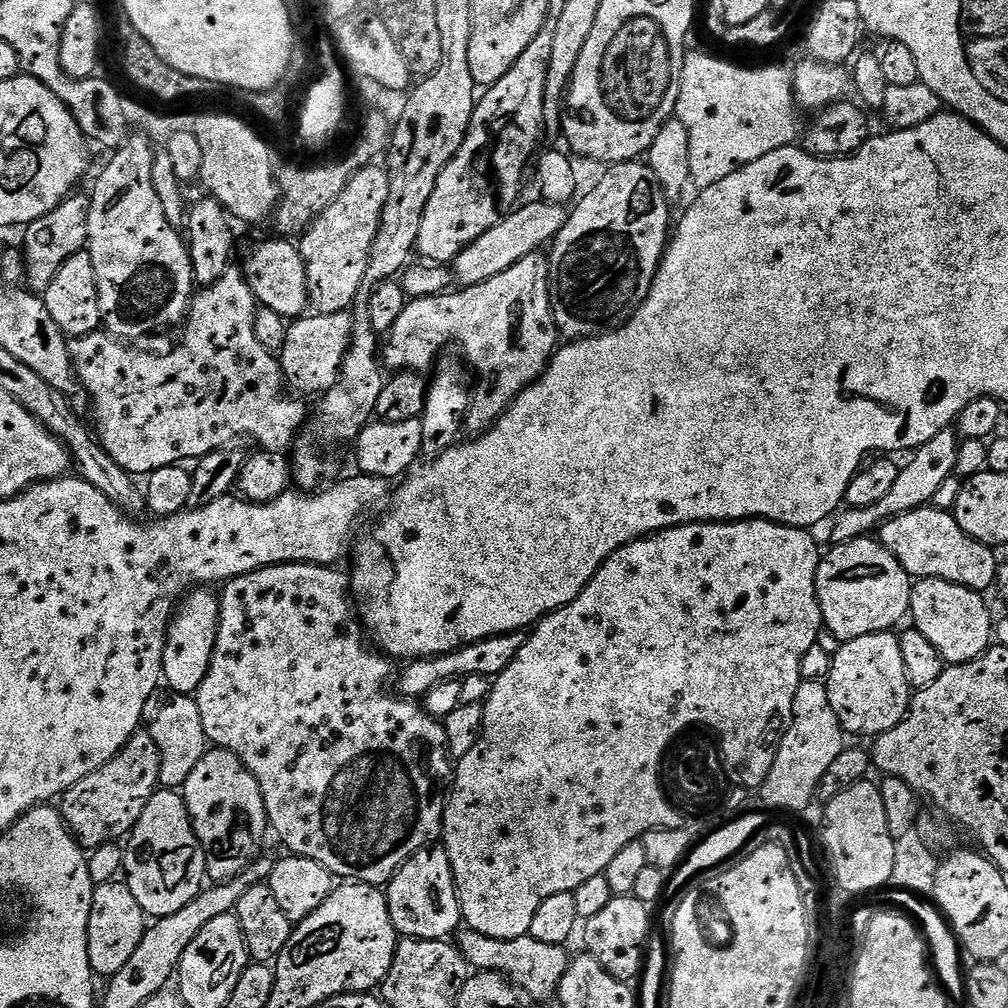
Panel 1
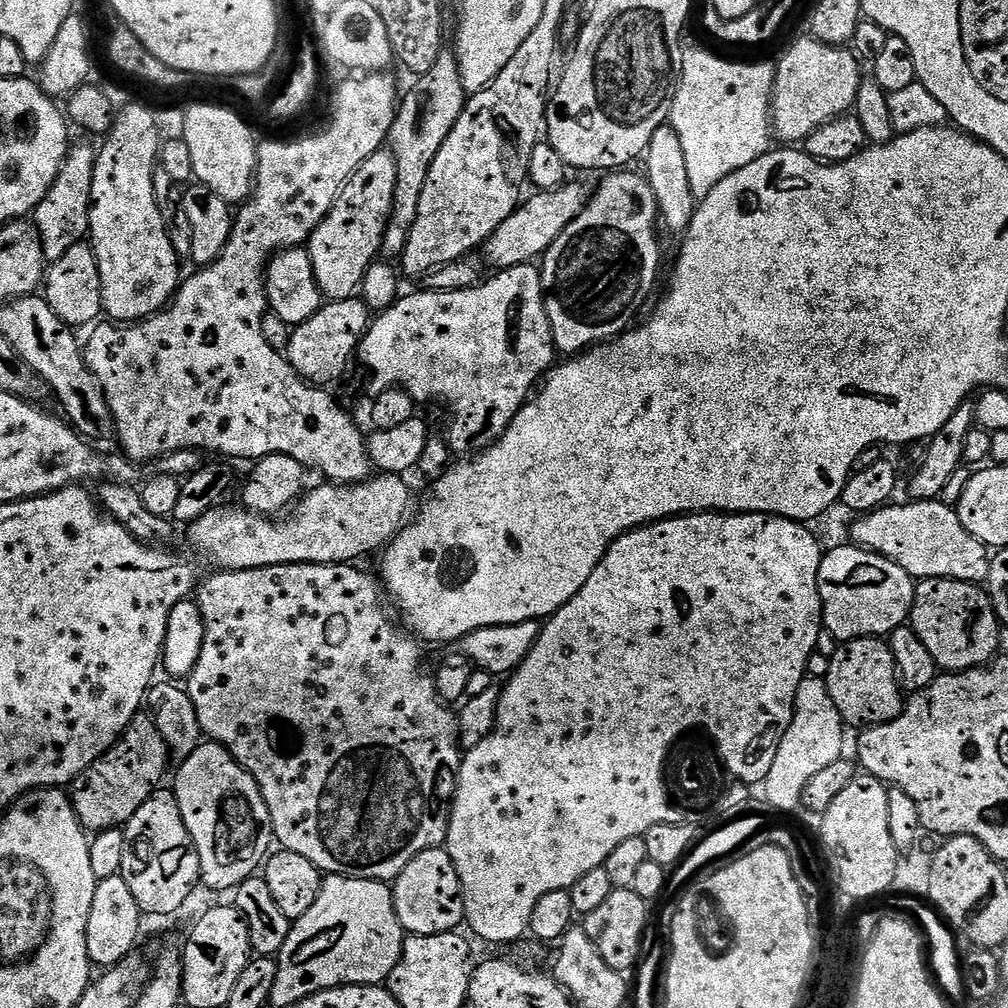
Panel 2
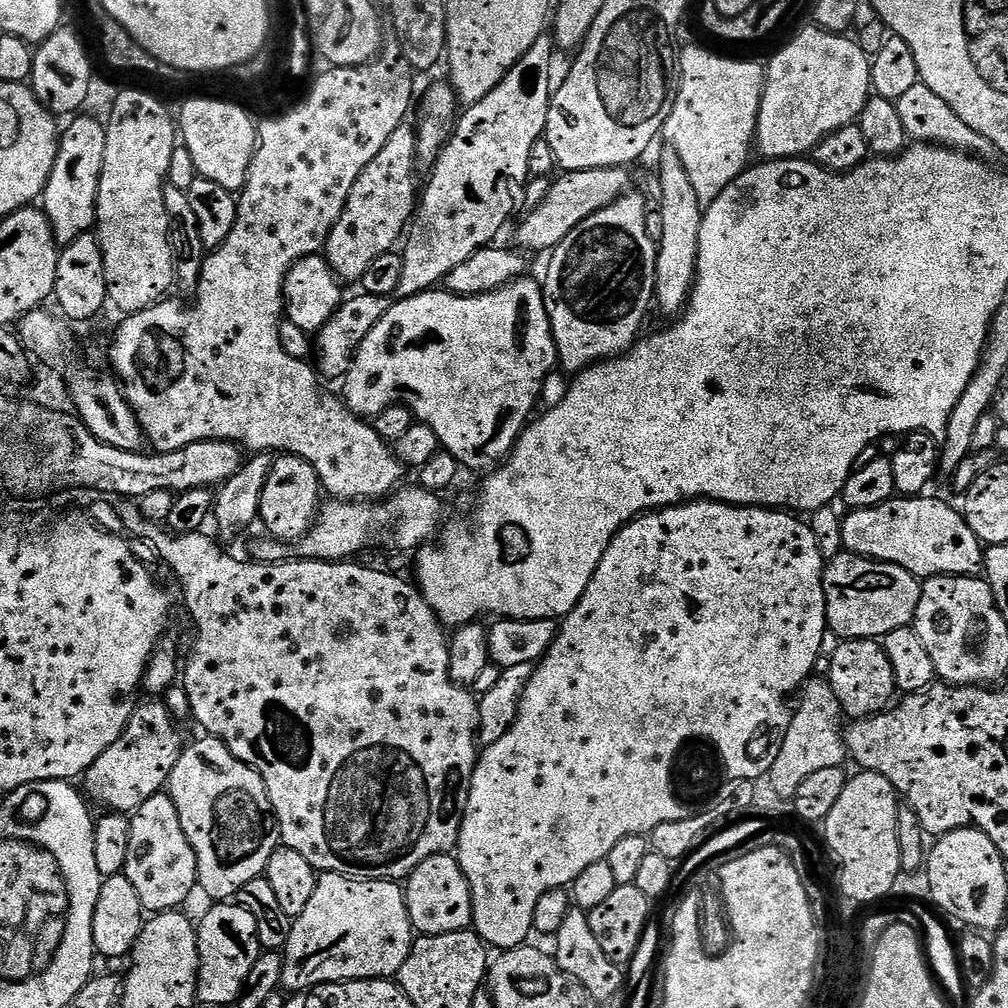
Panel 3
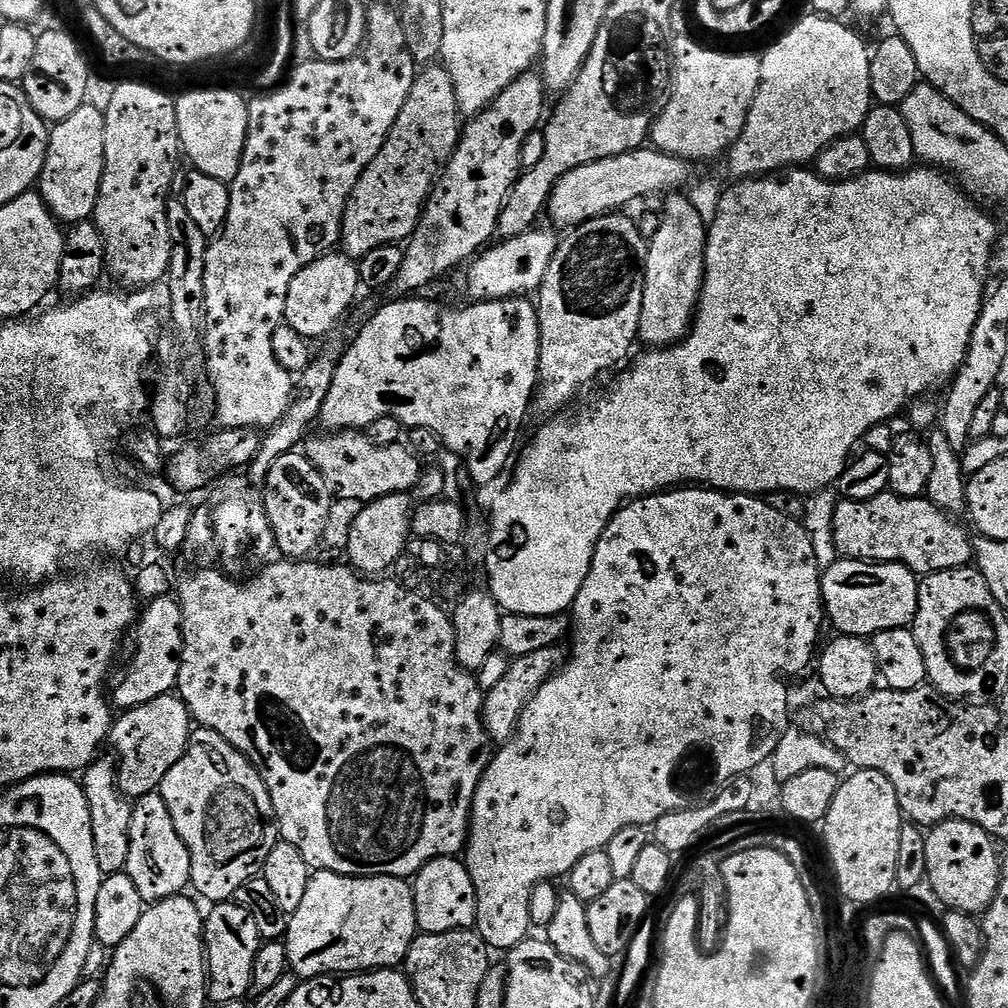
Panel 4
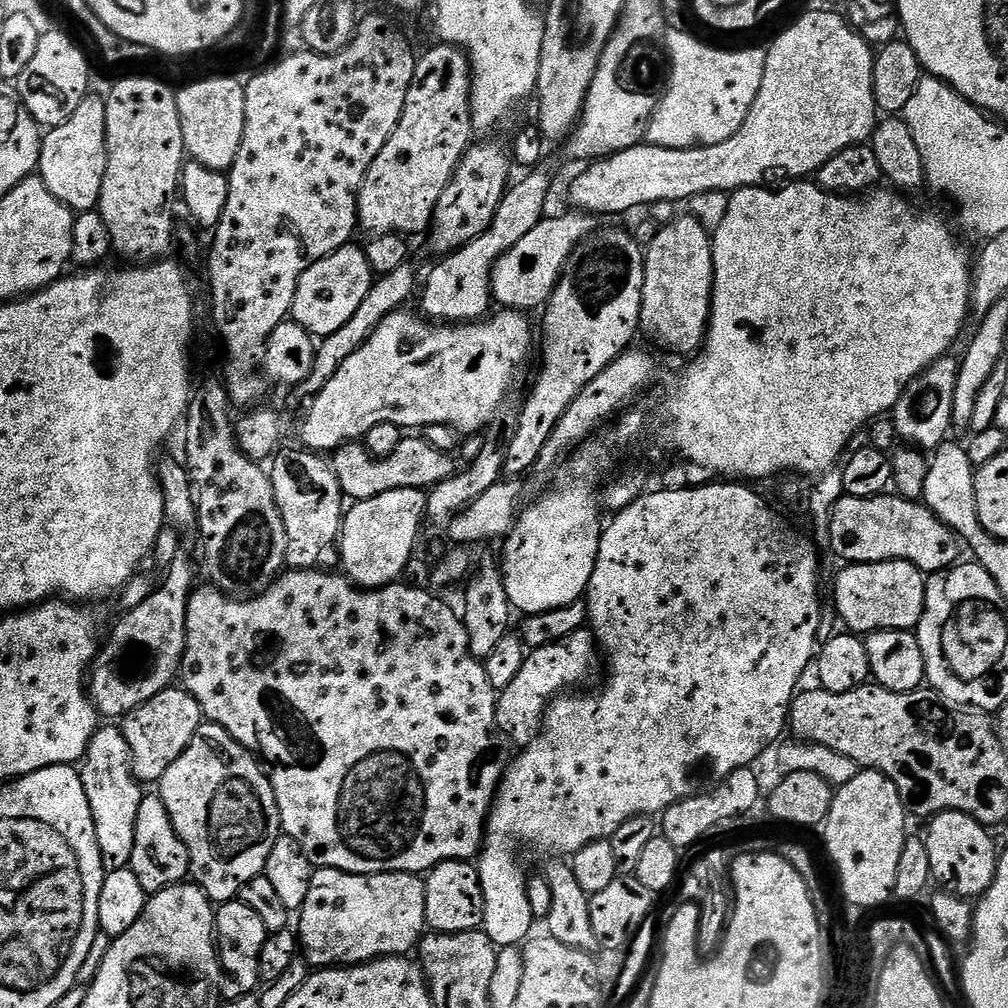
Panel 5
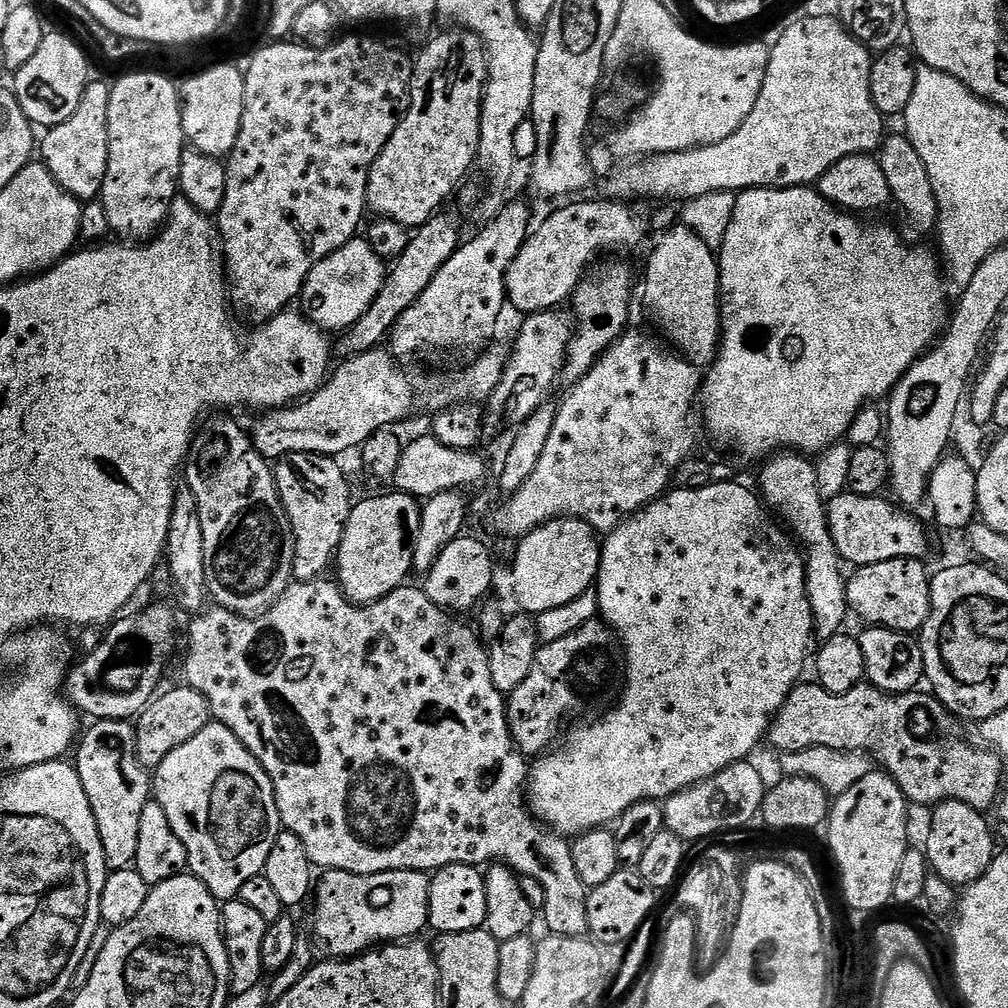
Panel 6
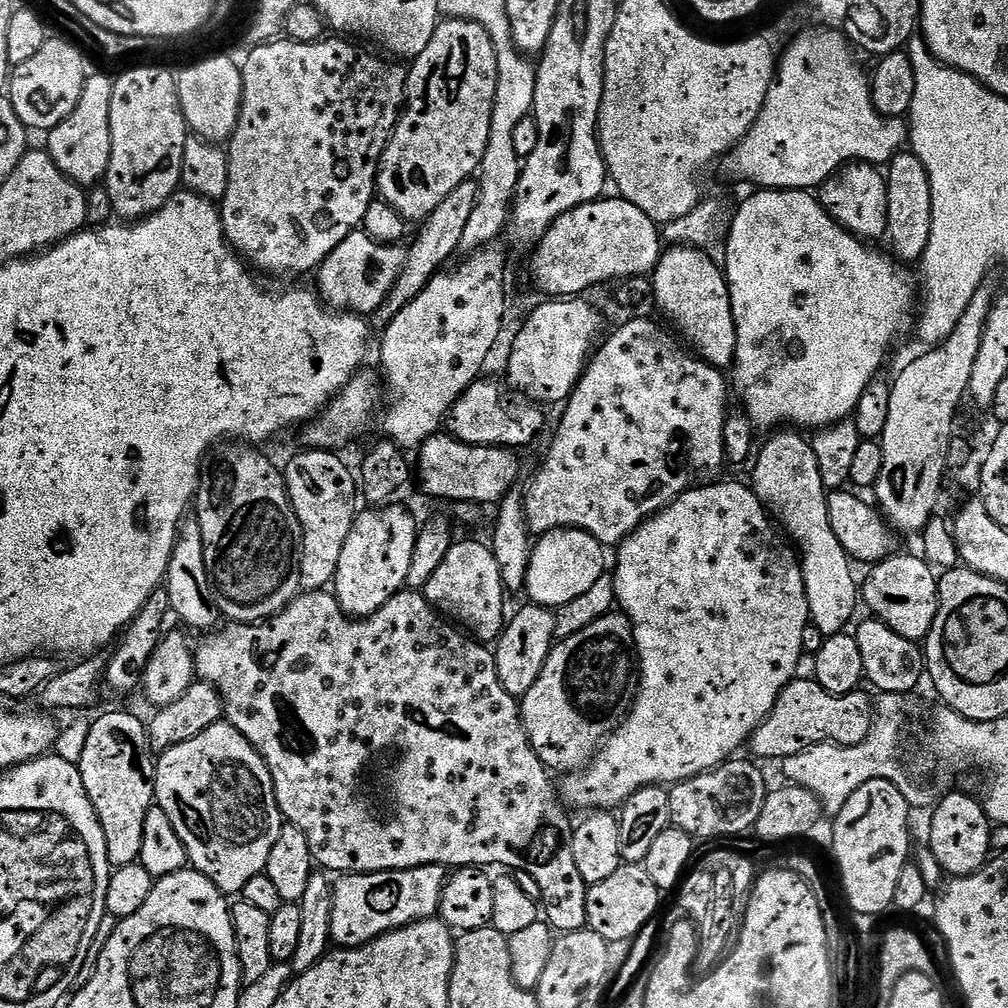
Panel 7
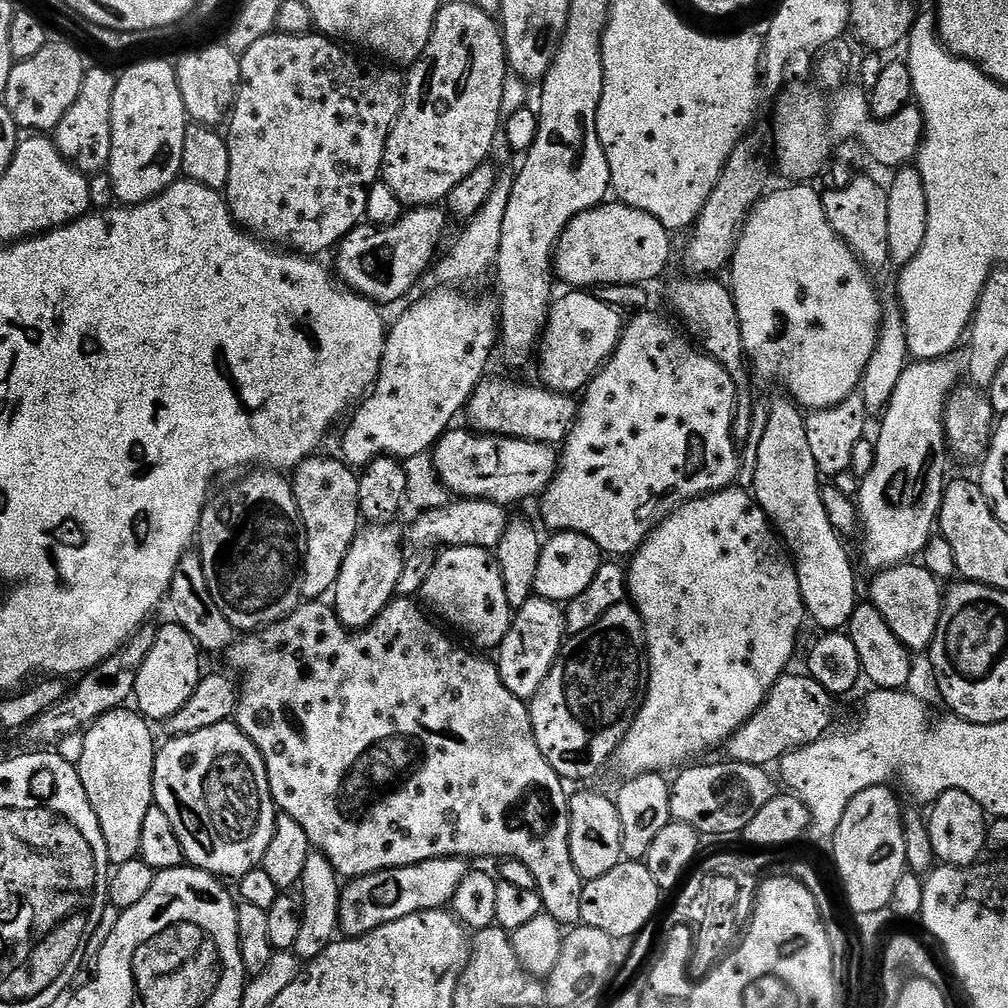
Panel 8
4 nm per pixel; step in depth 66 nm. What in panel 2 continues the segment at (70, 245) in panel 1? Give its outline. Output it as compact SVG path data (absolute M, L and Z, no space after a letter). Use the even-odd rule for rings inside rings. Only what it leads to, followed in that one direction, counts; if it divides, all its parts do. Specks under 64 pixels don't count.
M80 144L69 147L68 157L64 159L62 170L34 213L36 233L40 236L40 248L45 261L62 258L76 244L88 236L88 219L92 209L92 179L96 168L97 149Z

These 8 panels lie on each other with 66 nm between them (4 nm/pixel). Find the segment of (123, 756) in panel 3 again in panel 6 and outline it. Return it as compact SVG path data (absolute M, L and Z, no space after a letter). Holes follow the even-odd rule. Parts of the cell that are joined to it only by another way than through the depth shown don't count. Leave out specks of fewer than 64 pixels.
M187 686L172 688L169 692L161 691L153 698L138 716L135 717L136 757L149 770L154 770L170 754L170 750L178 750L182 742L190 742L198 730L202 730L213 719L208 699L198 690Z

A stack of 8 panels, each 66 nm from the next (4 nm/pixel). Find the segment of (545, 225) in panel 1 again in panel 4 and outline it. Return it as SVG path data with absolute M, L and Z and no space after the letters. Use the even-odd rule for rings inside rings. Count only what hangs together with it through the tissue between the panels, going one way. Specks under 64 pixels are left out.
M641 146L635 152L578 166L554 186L552 195L548 198L546 216L557 224L557 229L571 230L599 216L619 213L627 209L624 208L627 204L632 204L643 196L656 196L659 192L675 193L683 189L683 184L692 176L688 168L691 168L689 161L669 156L667 152L652 146Z

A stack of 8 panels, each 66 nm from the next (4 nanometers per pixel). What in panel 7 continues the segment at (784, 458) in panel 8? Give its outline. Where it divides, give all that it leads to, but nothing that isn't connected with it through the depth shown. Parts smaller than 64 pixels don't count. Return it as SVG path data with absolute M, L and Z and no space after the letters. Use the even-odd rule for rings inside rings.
M776 430L761 448L759 445L751 465L750 487L768 509L769 517L787 533L790 540L792 535L791 543L798 553L806 586L811 627L817 628L821 637L827 638L841 635L847 629L844 627L853 623L856 600L858 604L858 580L852 577L854 564L848 552L842 542L834 538L834 530L830 530L828 492L819 474L812 445L799 435L803 436L796 430Z

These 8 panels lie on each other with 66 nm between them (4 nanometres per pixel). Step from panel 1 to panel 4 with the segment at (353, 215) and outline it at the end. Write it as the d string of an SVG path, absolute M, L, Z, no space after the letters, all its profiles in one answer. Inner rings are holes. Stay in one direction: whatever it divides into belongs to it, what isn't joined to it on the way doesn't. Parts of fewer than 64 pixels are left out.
M443 66L425 67L417 75L414 86L410 90L410 98L406 98L406 106L402 106L402 114L398 114L398 122L394 122L382 150L378 150L374 162L366 166L362 178L358 178L354 186L352 197L348 199L340 231L343 255L359 262L366 254L370 254L370 250L378 246L400 244L414 235L425 204L432 193L434 174L444 171L445 164L459 145L461 133L462 117L450 74Z

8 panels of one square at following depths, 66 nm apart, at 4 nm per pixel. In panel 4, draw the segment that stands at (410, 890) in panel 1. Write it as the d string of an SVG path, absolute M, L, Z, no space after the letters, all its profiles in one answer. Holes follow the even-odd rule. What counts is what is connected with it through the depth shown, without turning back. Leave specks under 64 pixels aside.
M439 856L416 873L412 884L416 906L416 927L421 933L446 934L475 929L478 914L478 898L474 894L474 882L463 859L455 856Z

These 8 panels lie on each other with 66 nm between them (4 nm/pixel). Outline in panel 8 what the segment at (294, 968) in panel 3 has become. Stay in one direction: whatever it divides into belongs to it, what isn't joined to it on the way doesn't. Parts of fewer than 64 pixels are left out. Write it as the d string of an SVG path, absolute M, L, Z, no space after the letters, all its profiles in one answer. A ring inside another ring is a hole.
M443 856L401 868L387 868L369 876L349 879L340 893L339 931L345 937L365 936L383 924L426 910L444 908L451 901L458 882L470 871L467 859Z

